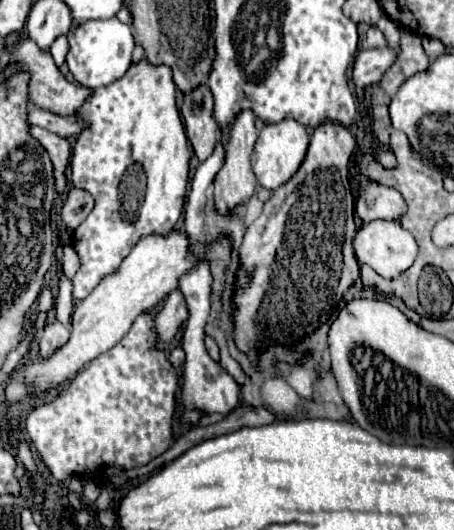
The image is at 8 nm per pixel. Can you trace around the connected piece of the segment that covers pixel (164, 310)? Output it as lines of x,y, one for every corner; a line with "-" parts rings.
174,290
158,308
156,316
156,334
158,334
158,346
168,348
170,340
182,326
182,322
188,318
188,306
184,300
184,294
180,290

